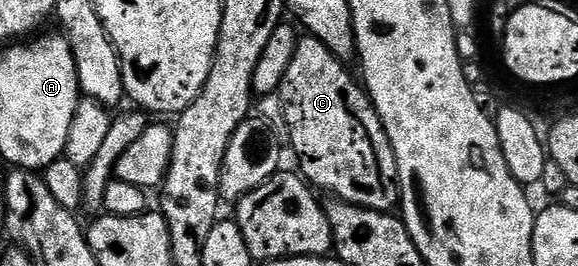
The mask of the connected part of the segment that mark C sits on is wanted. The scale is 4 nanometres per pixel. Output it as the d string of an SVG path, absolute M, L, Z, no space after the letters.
M310 36L300 37L293 60L289 60L289 72L285 72L285 80L279 85L277 98L283 101L283 118L287 121L291 146L299 157L298 169L312 187L320 191L328 190L340 202L352 202L354 206L364 206L370 210L394 211L401 199L397 160L391 141L366 89L358 81L355 83L343 66L346 65L335 58L333 52L321 44L321 40Z

